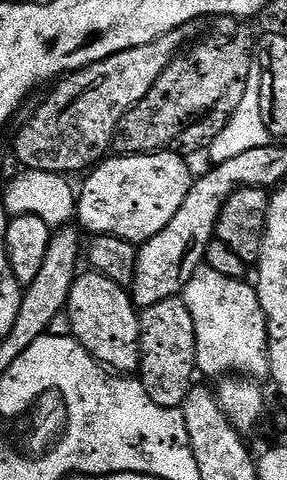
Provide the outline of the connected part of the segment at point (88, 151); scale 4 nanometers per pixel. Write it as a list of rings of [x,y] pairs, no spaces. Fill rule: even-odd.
[[[192,21],[142,47],[115,53],[65,76],[55,86],[57,89],[37,107],[36,114],[21,127],[16,137],[19,164],[26,169],[65,175],[83,174],[89,167],[95,166],[105,156],[103,153],[109,152],[120,120],[151,91],[174,58],[199,38],[196,36],[200,27],[200,21]]]

